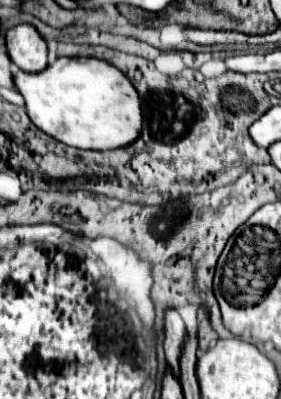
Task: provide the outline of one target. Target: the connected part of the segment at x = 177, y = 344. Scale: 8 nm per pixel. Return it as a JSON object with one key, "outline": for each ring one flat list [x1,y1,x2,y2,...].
{"outline":[[165,310,165,322,163,322,163,332,165,332,165,340,163,340,163,348,165,348,165,356,167,362,173,370,173,374,179,378,179,356,181,356,181,346,185,340,185,324,181,320,181,316,177,314,177,310]]}

